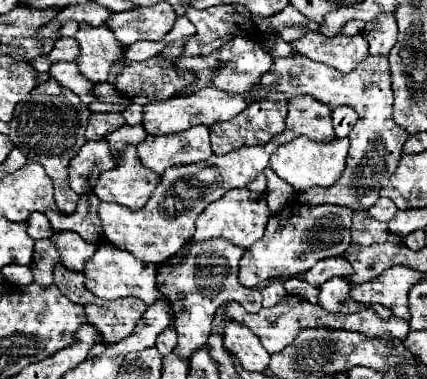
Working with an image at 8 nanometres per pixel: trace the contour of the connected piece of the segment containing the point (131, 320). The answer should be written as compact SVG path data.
M74 272L74 280L70 282L70 286L60 288L60 292L66 294L72 302L78 302L86 308L88 322L92 322L94 326L102 326L102 336L108 346L128 338L146 310L146 304L142 300L122 298L116 302L108 302L108 300L100 300L98 296L92 296L92 292L84 288L82 272L80 276L78 272Z

